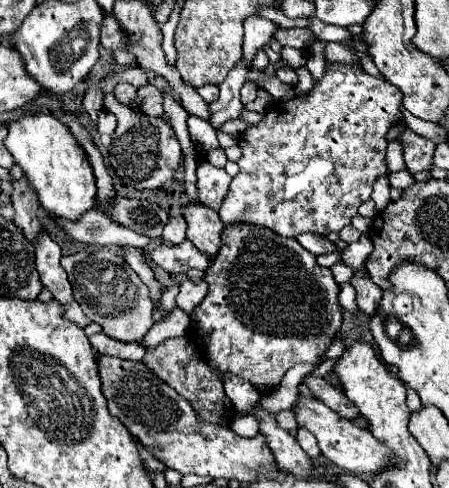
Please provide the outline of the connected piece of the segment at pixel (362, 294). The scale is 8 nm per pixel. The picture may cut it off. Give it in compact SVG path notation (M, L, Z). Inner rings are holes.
M360 268L354 272L354 276L350 278L350 284L356 290L356 304L364 314L372 314L372 310L376 308L376 302L380 300L382 290L370 280L366 268Z

